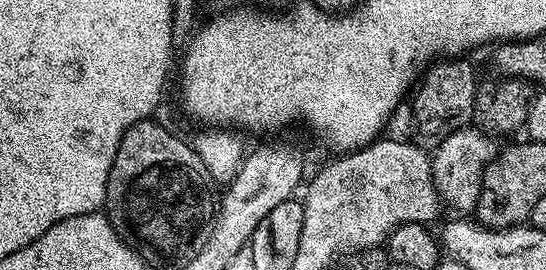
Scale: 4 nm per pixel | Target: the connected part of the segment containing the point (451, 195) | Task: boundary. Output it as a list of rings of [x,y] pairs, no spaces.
[[[467,126],[452,131],[443,137],[435,152],[431,153],[434,185],[441,201],[455,208],[455,213],[470,214],[477,209],[479,192],[482,189],[482,174],[497,156],[500,146],[493,135],[476,126]]]

